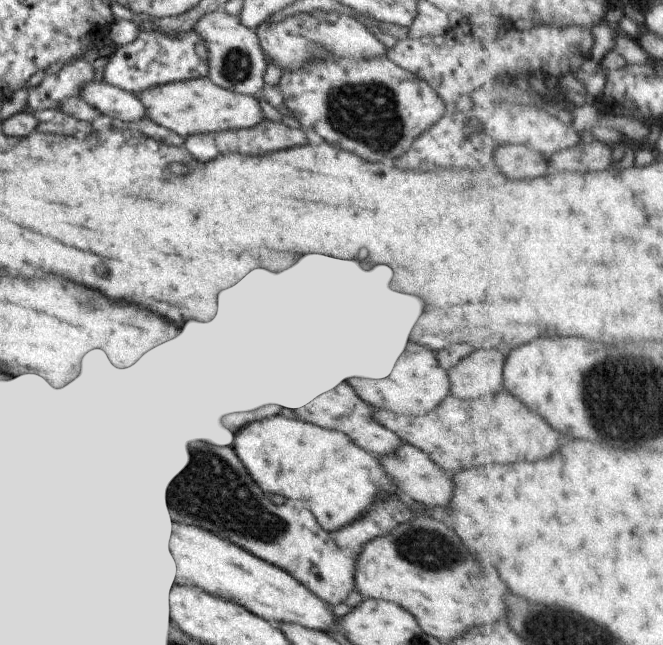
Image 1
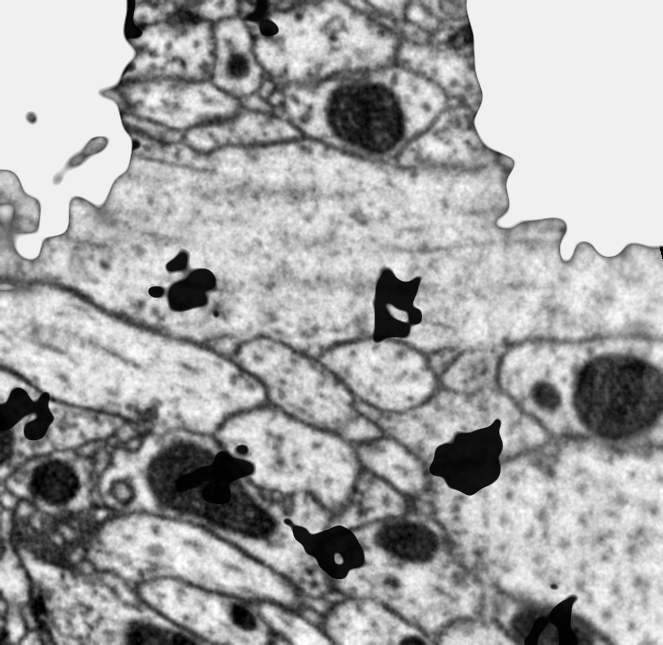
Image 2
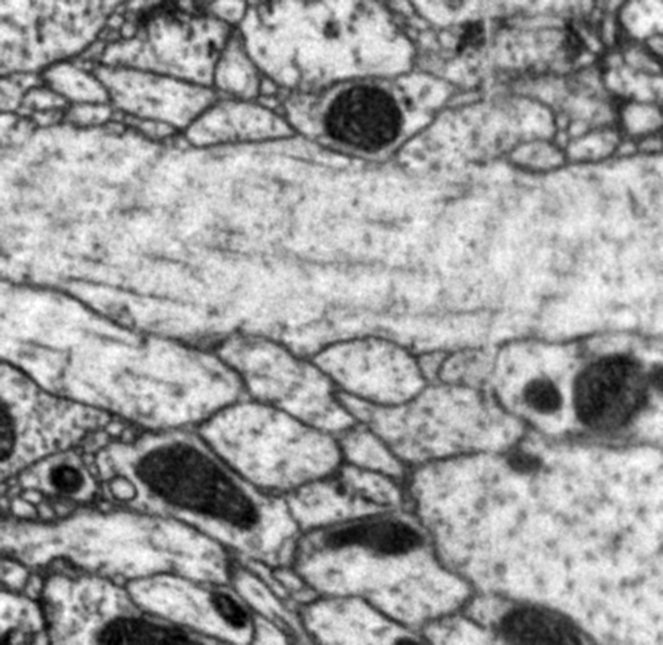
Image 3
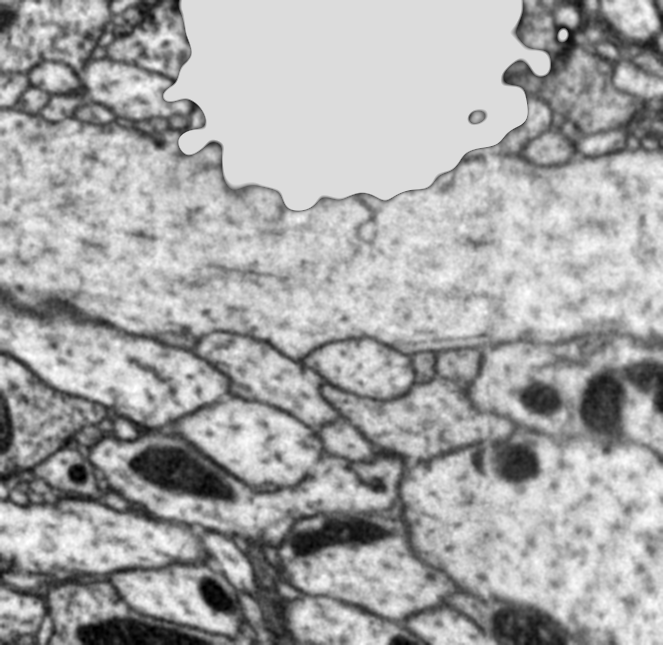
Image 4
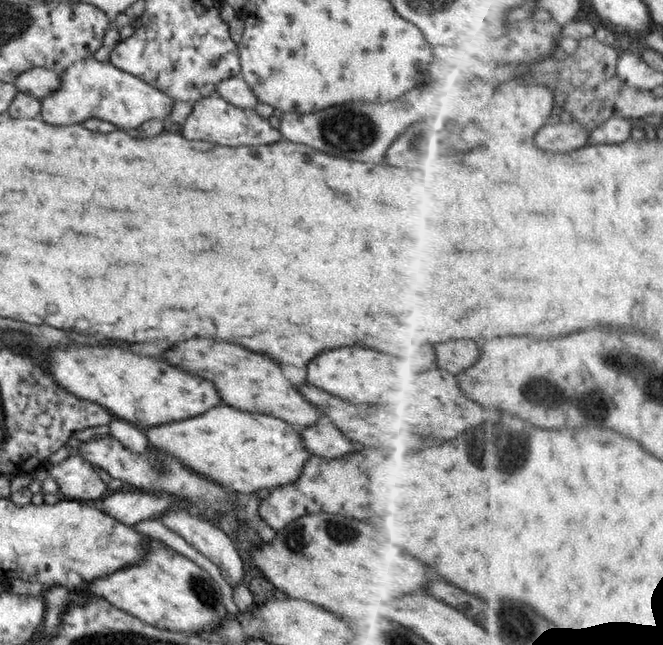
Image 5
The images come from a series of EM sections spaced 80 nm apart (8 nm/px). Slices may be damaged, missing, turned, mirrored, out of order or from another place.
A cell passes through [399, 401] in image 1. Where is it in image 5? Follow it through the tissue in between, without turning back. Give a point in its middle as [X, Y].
[359, 375]

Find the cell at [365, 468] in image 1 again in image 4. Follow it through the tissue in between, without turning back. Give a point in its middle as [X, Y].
[262, 447]

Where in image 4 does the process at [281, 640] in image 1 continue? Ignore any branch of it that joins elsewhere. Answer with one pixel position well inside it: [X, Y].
[188, 594]

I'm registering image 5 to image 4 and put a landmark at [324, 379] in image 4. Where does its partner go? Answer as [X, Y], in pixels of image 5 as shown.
[322, 387]

